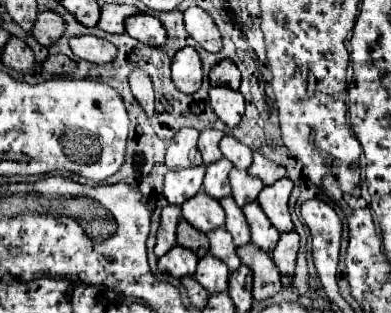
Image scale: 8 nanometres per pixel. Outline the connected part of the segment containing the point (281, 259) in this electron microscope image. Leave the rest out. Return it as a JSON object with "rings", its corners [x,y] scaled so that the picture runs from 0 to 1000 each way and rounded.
{"rings":[[[724,741],[708,786],[703,786],[703,805],[698,805],[698,837],[714,856],[724,914],[744,907],[760,799],[765,799],[765,748],[760,741]]]}

